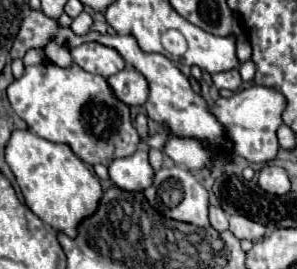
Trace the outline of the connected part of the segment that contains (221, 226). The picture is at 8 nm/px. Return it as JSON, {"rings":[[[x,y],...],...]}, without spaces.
{"rings":[[[211,206],[209,208],[209,222],[217,232],[229,228],[229,216],[225,214],[225,210],[221,206]]]}

